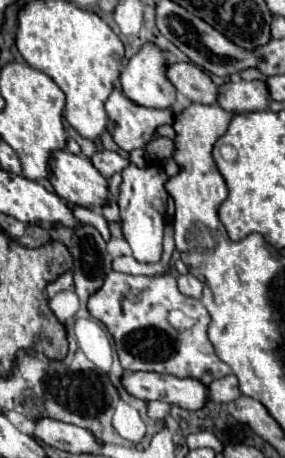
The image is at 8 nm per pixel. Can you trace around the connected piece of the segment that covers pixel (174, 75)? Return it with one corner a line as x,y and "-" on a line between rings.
171,63
167,67
167,77
191,103
217,103
217,85
201,67
193,63

